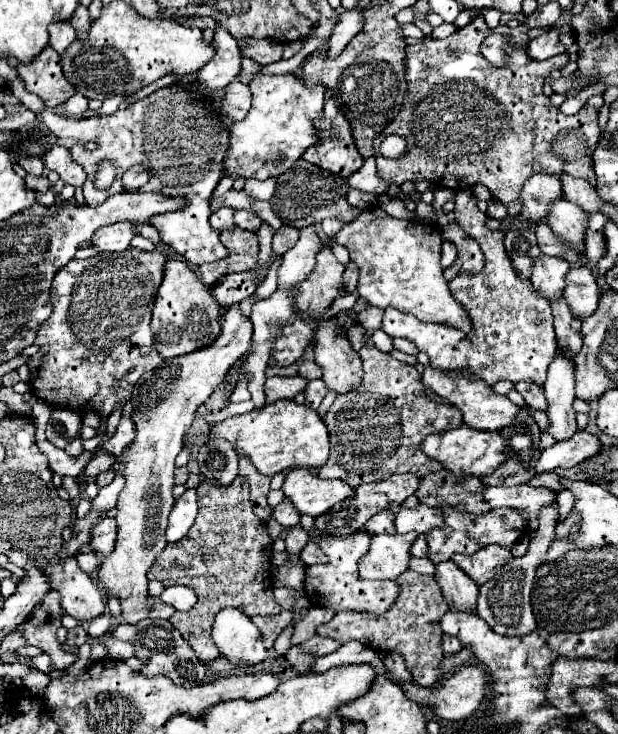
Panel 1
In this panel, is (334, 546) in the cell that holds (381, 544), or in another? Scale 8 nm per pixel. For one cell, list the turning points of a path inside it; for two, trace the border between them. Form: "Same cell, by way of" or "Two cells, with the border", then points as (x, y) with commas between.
Two cells, with the border (373, 536), (370, 549), (368, 549), (368, 553), (366, 553), (358, 563), (360, 577), (362, 579), (378, 581), (395, 580)

